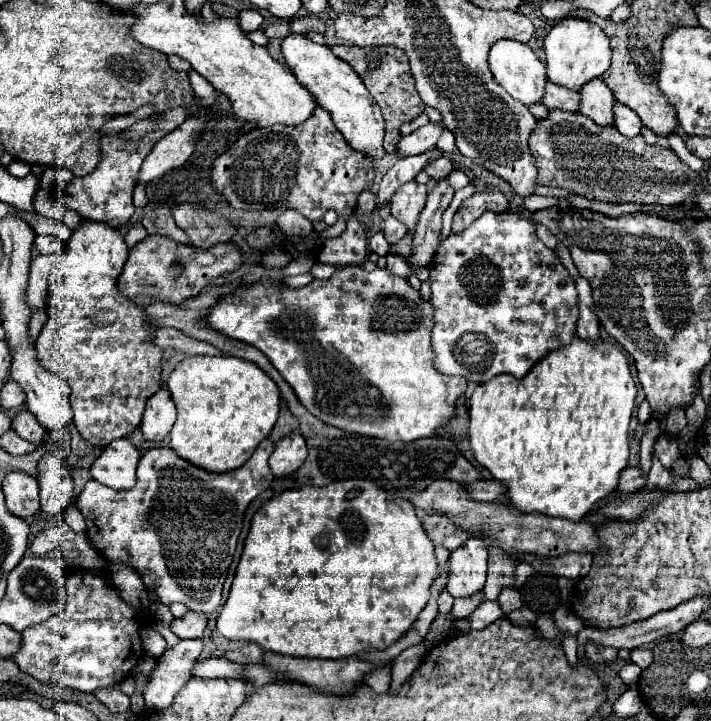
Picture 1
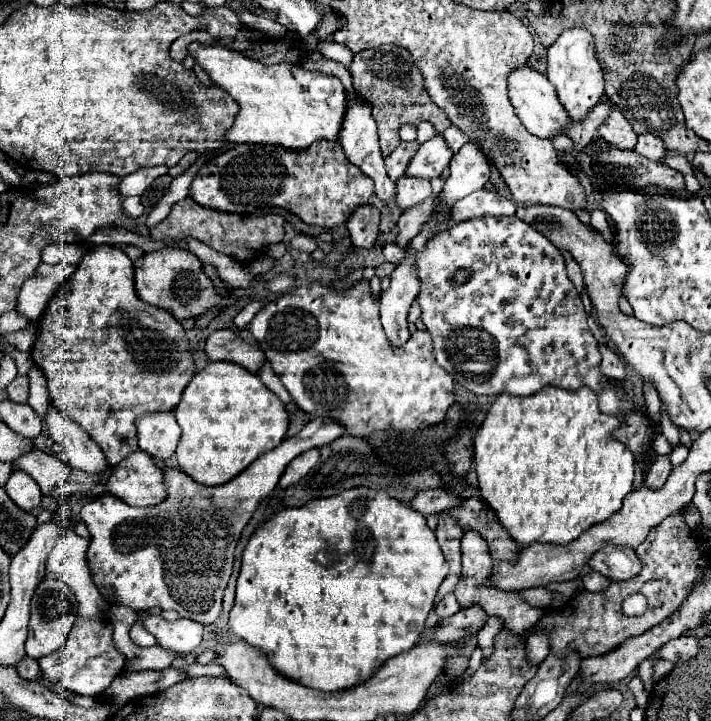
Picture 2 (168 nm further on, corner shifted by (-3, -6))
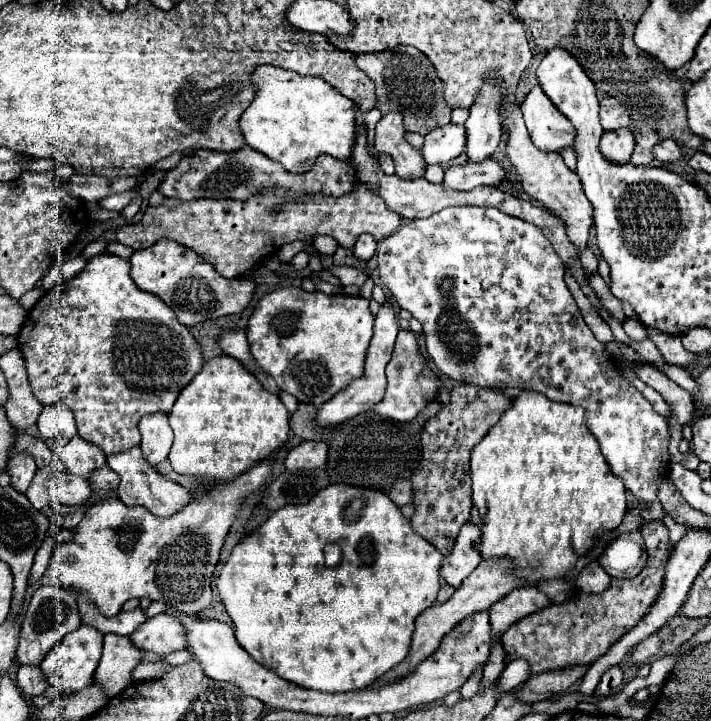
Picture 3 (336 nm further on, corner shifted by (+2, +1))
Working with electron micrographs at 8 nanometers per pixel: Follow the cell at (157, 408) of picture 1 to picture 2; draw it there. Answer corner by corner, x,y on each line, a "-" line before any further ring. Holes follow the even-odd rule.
173,411
151,413
137,419
139,449
147,451
155,459
169,459
175,453
181,427

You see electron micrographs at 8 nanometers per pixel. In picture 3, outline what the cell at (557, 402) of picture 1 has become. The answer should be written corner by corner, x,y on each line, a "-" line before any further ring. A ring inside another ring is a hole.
522,392
500,422
490,428
472,450
472,504
484,526
480,536
482,560
510,558
518,578
540,584
550,578
566,578
580,556
592,550
594,542
608,530
620,526
626,514
626,490
606,464
596,438
584,424
580,406
546,400
536,392

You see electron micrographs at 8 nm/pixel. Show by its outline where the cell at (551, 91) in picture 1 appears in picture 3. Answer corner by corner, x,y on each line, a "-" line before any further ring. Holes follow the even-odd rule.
610,96
600,100
600,124
604,130
618,130
618,128
628,128
630,132
634,130
628,110
616,98

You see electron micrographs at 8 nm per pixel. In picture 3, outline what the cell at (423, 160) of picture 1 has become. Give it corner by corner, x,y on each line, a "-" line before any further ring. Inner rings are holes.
446,124
432,130
424,140
424,160
426,164
444,164
458,158
466,146
466,128
458,124

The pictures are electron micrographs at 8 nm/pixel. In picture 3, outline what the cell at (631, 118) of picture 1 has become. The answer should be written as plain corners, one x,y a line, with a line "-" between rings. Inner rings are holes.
664,140
660,142
656,148
654,148
654,156
660,160
660,162
678,162
682,160
684,152
682,152
682,146
674,140

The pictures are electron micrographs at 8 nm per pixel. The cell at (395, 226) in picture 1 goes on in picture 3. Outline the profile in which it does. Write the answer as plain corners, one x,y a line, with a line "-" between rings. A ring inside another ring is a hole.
486,158
482,164
460,164
450,166
444,176
444,188
452,190
472,190
480,184
500,186
506,180
506,170
494,158

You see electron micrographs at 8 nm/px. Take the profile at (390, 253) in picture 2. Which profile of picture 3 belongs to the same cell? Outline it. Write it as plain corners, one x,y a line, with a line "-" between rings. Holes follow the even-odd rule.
456,206
456,208
444,208
442,212
422,218
422,220
412,220
408,224
404,224
402,228
398,228
398,232
386,236
384,240
378,242
376,248
376,256
378,256
378,272
380,272
380,280
382,286
390,292
392,300
398,304
398,308
404,308
412,314
412,318
416,318
422,328
424,328
424,340
426,340
426,350
430,354
430,358
434,360
436,368
446,374
448,378
462,382
462,384
476,384
482,388
496,388
496,390
506,390
506,388
520,388
520,390
534,390
544,394
546,398
554,400
554,402
566,402
566,404
578,404
586,410
586,426
590,428
590,432
594,434
594,438
600,444
600,450
608,462
608,466
614,470
614,474
618,478
624,480
624,486
628,492
632,492
640,502
650,504
654,500
658,500
658,482
662,478
668,476
670,472
670,454
668,454
668,442
670,442
670,432
668,432
668,424
662,416
658,416
654,412
654,408
650,408
650,402
634,388
634,384
630,384
628,380
622,380
620,372
618,372
618,362
612,354
606,352
606,348
594,338
594,334
590,332
590,328
586,326
586,322
582,320
582,314
576,306
576,302
572,300
566,284
564,284
564,272
566,266
560,260
560,256
554,252
554,248
550,246
550,242
542,236
542,232
534,226
528,224
520,218
502,214
496,208
468,208
468,206
-
442,280
452,280
452,288
450,290
442,290

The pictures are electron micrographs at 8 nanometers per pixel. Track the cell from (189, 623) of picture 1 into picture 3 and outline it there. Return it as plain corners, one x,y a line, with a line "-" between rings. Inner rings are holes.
158,614
142,624
142,628
130,634
130,640
146,652
154,652
158,656
166,656
170,652
182,650
186,646
184,626
170,614

